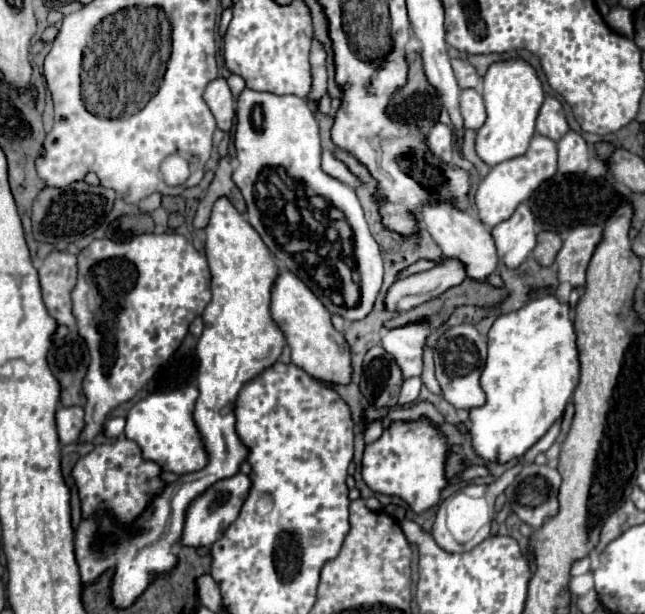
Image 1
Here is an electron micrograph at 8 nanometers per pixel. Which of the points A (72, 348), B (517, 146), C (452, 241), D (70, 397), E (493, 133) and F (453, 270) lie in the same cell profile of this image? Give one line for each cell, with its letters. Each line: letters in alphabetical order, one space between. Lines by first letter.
A D
B E
C
F

